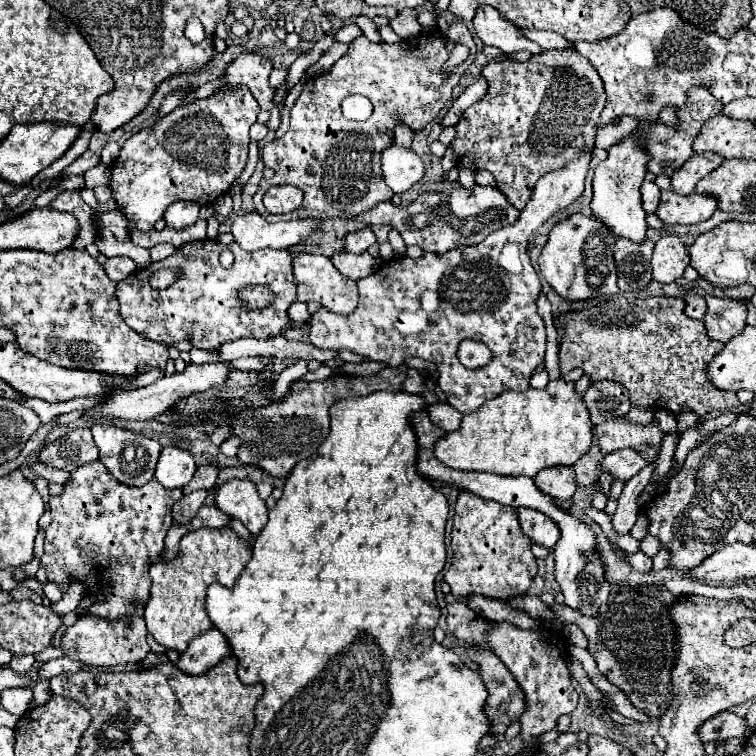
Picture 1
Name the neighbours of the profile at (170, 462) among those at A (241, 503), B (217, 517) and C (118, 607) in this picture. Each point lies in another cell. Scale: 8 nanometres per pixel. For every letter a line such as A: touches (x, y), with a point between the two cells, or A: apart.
A: apart
B: apart
C: touches (176, 487)

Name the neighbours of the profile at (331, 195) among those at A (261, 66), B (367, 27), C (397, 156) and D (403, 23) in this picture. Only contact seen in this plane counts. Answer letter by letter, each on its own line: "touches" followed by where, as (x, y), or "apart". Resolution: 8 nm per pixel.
A: apart
B: touches (371, 41)
C: touches (382, 173)
D: touches (413, 35)

